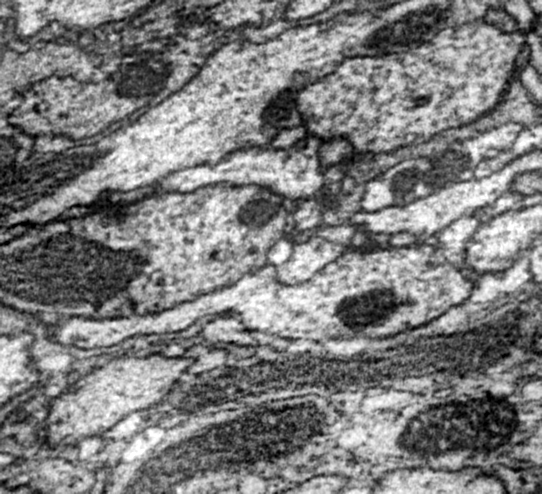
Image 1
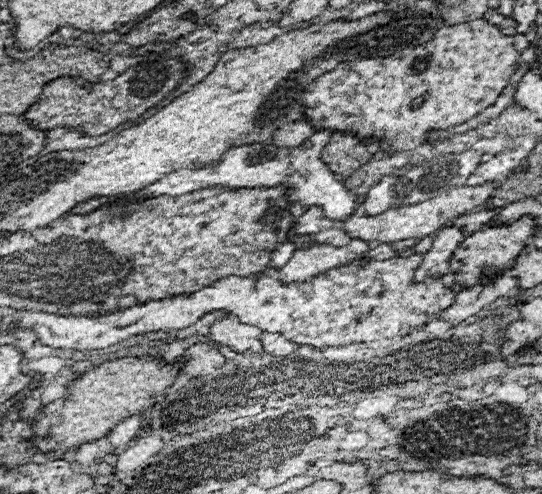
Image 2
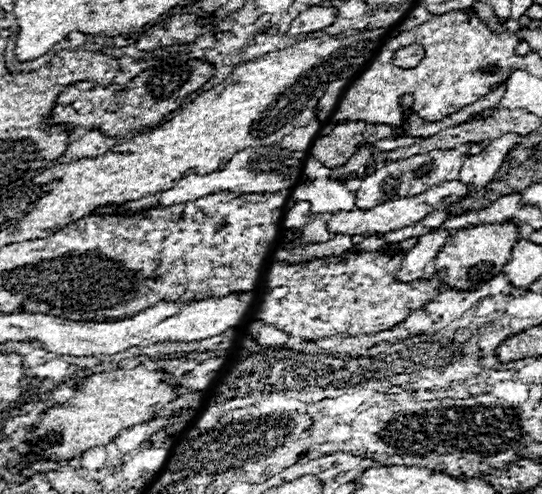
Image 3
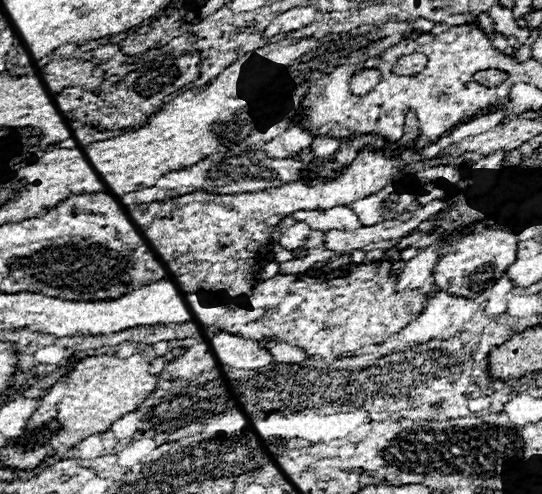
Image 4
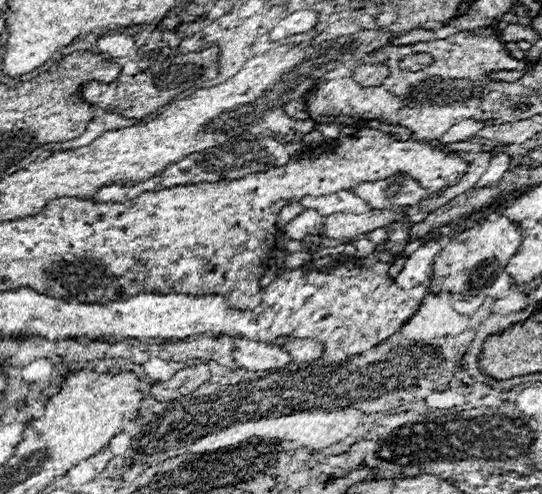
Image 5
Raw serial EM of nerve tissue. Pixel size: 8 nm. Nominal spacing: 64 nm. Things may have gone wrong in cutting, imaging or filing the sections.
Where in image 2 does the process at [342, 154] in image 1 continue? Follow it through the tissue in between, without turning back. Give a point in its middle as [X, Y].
[345, 154]

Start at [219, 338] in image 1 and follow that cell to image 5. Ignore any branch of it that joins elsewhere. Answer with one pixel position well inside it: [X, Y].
[252, 356]

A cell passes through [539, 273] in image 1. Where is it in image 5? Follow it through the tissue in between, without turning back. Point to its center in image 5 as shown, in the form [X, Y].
[539, 248]

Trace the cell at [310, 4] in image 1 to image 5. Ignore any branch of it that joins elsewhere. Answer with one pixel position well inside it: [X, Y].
[299, 23]

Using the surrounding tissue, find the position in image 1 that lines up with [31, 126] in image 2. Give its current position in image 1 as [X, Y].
[29, 128]

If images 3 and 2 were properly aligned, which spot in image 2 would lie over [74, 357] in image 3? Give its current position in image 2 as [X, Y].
[65, 352]

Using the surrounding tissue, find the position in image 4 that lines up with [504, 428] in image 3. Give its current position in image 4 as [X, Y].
[504, 448]

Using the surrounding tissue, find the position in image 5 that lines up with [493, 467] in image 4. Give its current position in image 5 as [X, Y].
[504, 450]

